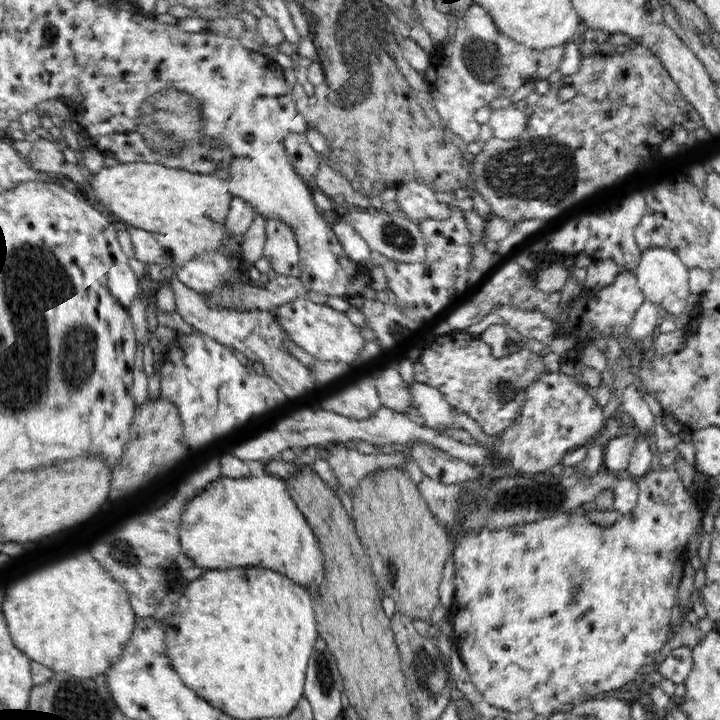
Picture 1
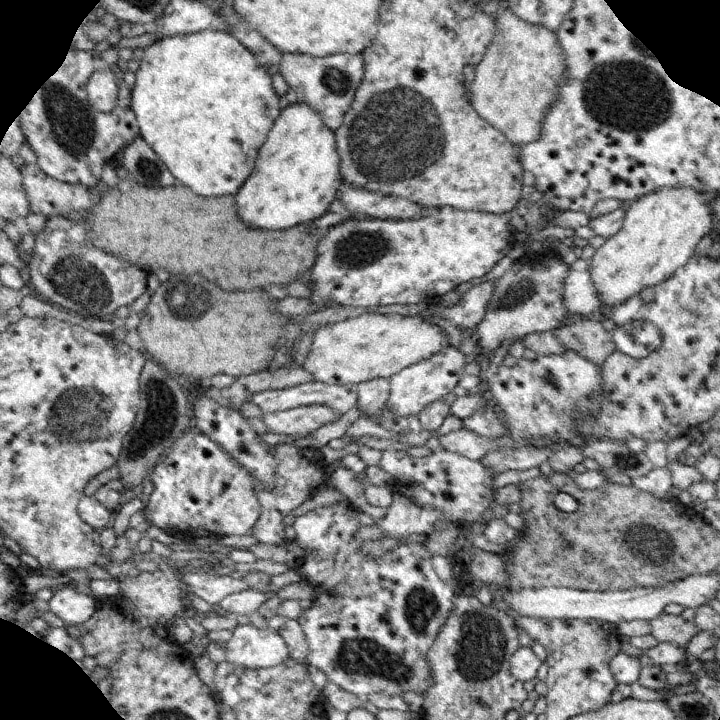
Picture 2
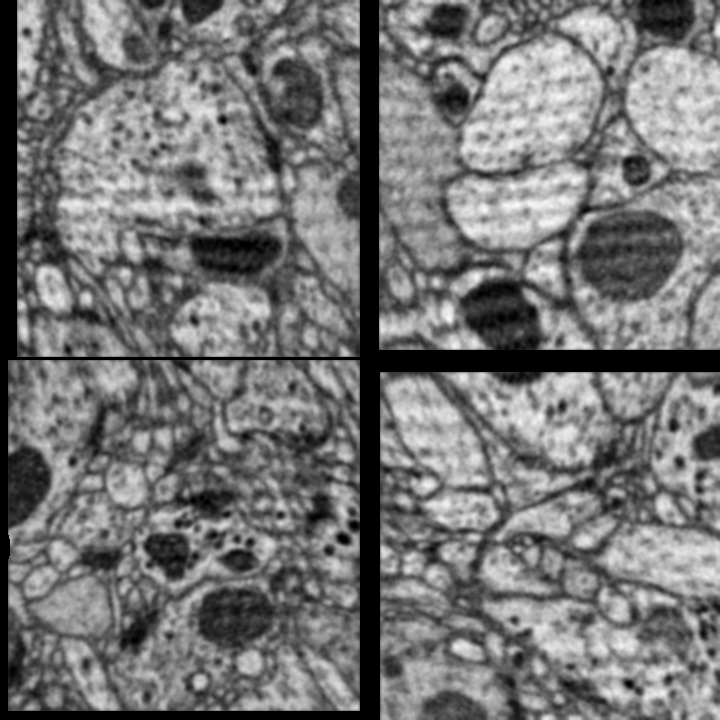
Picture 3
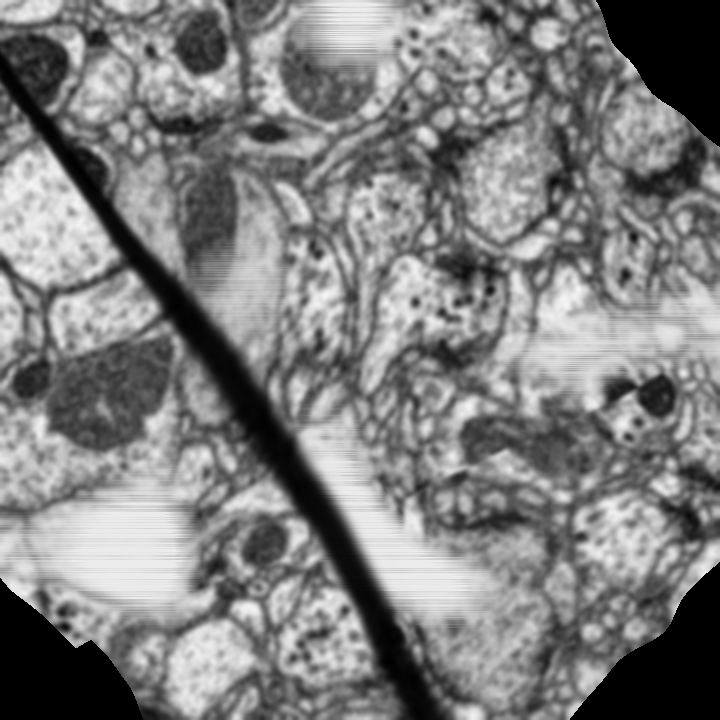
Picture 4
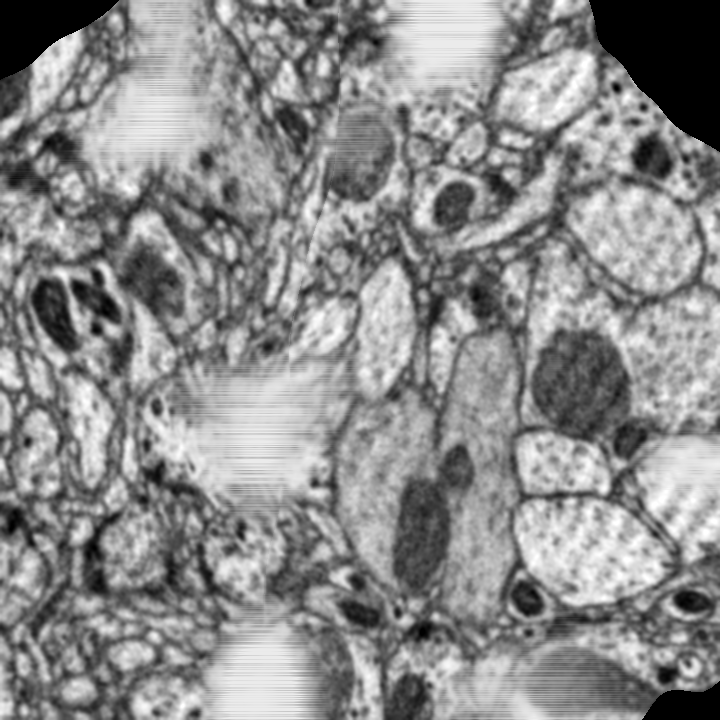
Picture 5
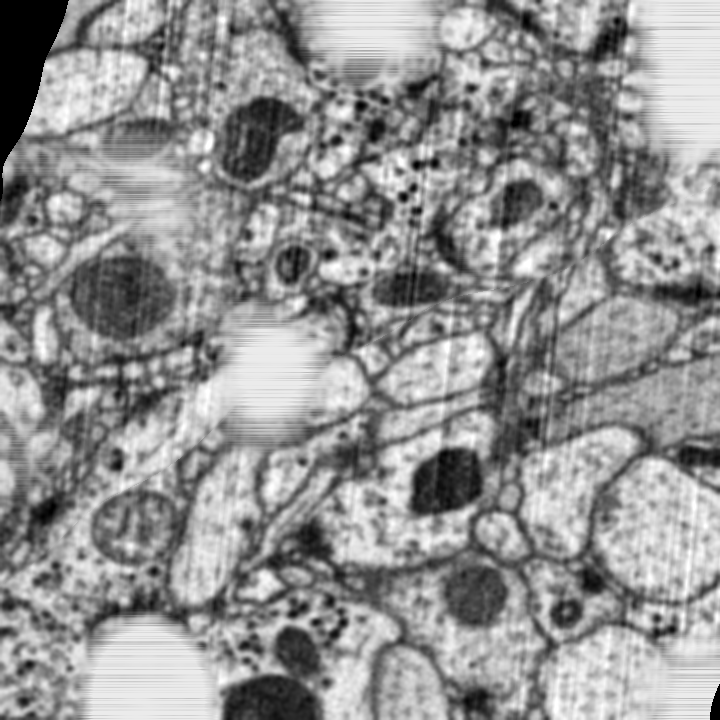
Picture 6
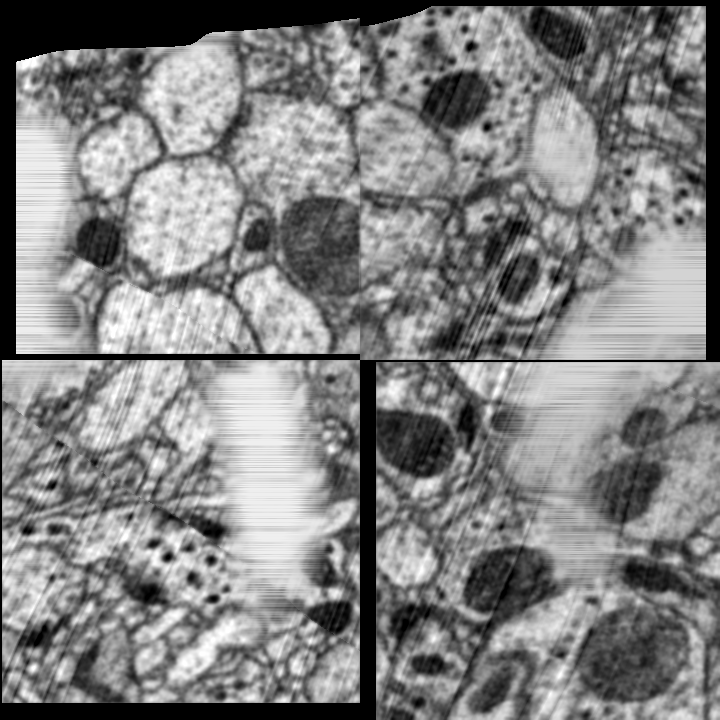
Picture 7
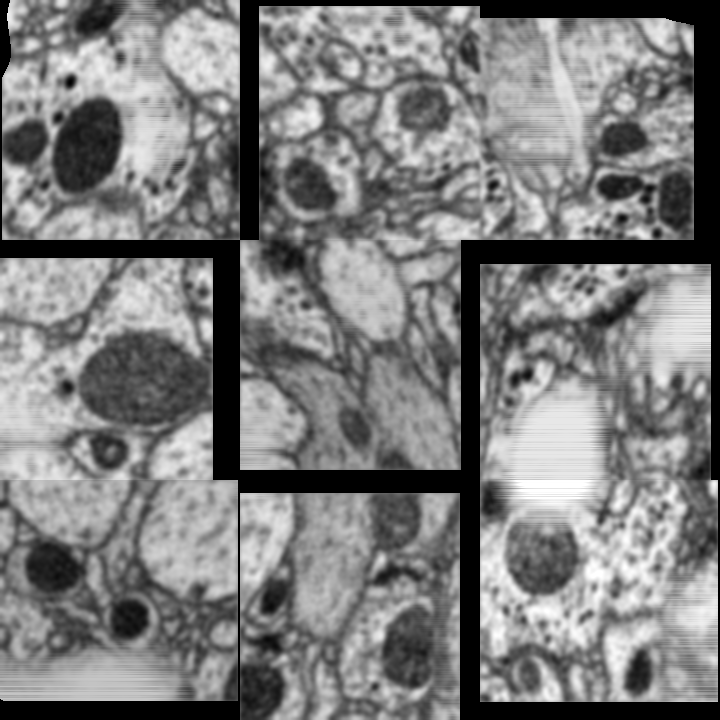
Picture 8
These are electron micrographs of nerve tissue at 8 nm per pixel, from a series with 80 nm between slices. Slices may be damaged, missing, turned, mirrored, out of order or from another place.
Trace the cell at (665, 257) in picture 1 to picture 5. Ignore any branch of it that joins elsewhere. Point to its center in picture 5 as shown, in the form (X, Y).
(88, 412)

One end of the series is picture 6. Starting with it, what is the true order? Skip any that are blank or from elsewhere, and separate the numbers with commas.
6, 1, 3, 2, 8, 7, 5, 4

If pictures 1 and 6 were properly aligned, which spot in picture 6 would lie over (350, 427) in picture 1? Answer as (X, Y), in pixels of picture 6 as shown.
(493, 372)

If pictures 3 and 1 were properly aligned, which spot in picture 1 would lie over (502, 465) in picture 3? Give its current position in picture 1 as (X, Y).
(287, 368)

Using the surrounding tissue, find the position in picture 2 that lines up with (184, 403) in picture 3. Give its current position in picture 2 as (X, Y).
(224, 560)

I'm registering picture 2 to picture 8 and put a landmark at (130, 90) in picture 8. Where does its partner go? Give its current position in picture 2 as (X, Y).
(662, 141)

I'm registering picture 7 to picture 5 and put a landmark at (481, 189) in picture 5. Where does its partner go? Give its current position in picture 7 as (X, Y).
(518, 238)

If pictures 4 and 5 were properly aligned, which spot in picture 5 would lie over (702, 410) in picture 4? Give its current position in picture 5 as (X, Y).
(9, 267)

